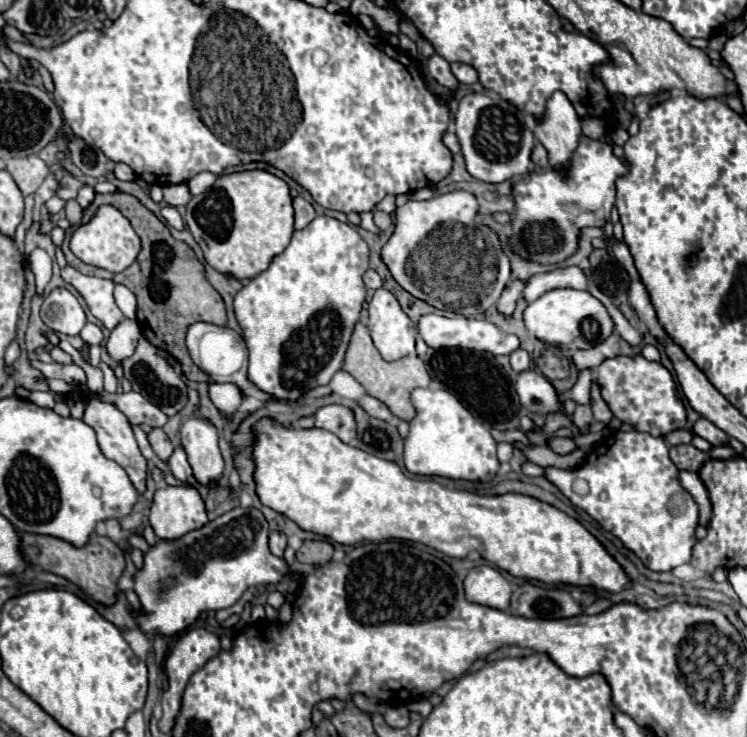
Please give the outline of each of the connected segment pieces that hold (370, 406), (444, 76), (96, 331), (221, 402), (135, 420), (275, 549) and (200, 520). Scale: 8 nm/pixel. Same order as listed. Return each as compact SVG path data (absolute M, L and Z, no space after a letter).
M365 395L365 397L361 397L359 401L357 401L371 417L377 417L377 419L383 419L383 421L389 421L393 415L391 415L391 411L387 409L387 405L383 405L379 399L375 399L375 397L369 397L369 395Z
M433 55L429 59L429 75L443 87L451 89L451 91L457 91L459 87L459 81L455 79L455 75L451 75L451 67L449 63L441 57L441 55Z
M87 323L87 325L83 327L83 331L79 333L79 337L81 337L87 345L99 345L99 343L103 343L103 333L101 333L101 329L99 329L97 325L93 325L93 323Z
M209 383L209 397L227 421L225 427L229 433L235 433L245 417L249 417L247 411L239 411L245 395L233 383Z
M129 391L123 395L102 392L100 394L102 401L112 403L129 419L133 425L149 425L149 427L163 427L167 423L167 415L159 411L153 403L149 403L141 393Z
M273 531L273 533L269 535L269 547L271 547L271 553L273 553L273 555L283 557L283 551L285 551L285 547L287 547L287 537L285 537L283 533L279 533L279 531Z
M167 485L155 491L149 523L161 539L177 539L207 523L205 501L199 491L189 485Z

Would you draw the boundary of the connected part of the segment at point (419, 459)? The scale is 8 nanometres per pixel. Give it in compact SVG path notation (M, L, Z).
M415 389L411 401L417 409L417 415L409 423L409 435L405 439L405 467L415 475L439 475L449 479L467 479L467 481L491 481L499 469L497 461L497 443L491 437L489 429L483 427L449 391L445 389Z

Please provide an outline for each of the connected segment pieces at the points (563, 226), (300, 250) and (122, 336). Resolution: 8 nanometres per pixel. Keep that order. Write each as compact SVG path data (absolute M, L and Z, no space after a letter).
M583 135L579 141L579 147L575 149L575 155L571 155L571 167L567 167L567 179L559 175L559 171L549 169L533 169L529 171L527 179L513 183L513 199L515 199L515 211L511 215L511 237L509 237L509 249L519 255L523 261L533 261L539 265L553 265L569 259L579 249L579 235L583 227L603 227L609 217L615 203L615 181L619 177L627 175L627 167L621 159L615 157L613 147L595 139L589 139Z
M315 217L305 229L293 233L287 249L273 259L267 271L253 277L235 295L235 317L249 349L249 379L257 389L275 401L299 403L303 393L333 379L343 367L353 325L363 309L365 285L361 277L367 271L367 259L369 247L351 225L333 217Z
M125 319L123 323L119 323L107 343L105 343L105 351L109 353L109 357L115 361L115 363L121 363L123 359L127 359L127 355L133 355L135 353L135 347L137 347L137 341L141 337L141 331L139 331L139 325L137 321L133 319Z

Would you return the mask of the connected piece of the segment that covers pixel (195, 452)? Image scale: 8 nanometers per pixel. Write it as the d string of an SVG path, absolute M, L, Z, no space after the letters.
M189 417L181 425L181 441L199 483L207 485L223 475L217 427L205 417Z

